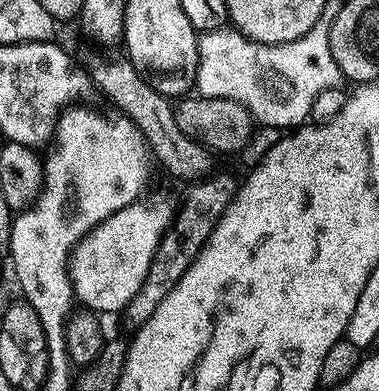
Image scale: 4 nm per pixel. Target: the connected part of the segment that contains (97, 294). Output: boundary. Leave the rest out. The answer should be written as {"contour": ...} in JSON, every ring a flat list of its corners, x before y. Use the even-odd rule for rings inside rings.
{"contour":[[166,193,148,197,133,201,102,221,73,254,68,273,74,282,74,293,95,314,129,310,154,263,162,238,175,221,176,201]]}

